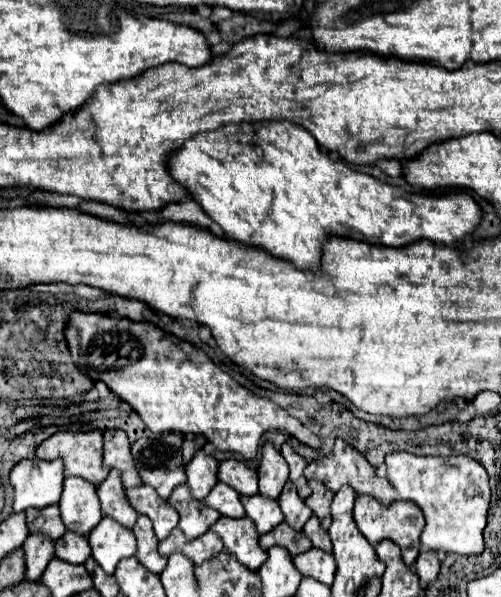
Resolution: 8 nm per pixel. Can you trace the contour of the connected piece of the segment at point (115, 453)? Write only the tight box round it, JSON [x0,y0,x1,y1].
[104,430,142,488]

